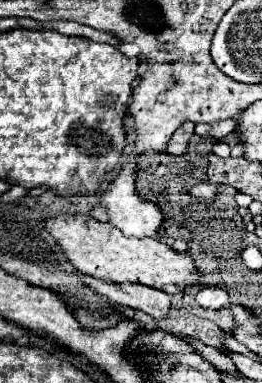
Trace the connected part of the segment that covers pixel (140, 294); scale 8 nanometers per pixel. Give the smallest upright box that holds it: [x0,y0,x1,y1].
[79,274,173,318]

